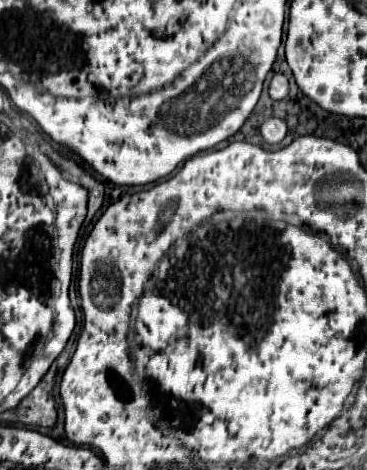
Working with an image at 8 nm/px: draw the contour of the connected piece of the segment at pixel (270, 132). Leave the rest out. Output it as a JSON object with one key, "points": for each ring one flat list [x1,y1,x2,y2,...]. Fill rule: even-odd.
{"points":[[271,117,261,125,261,137,263,137,265,143,277,145,285,139,285,135,287,135,287,123,283,119]]}

